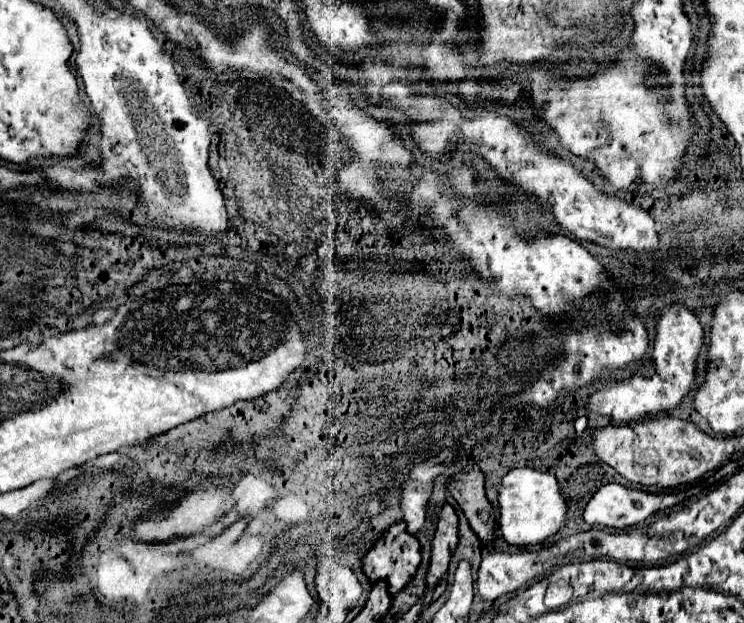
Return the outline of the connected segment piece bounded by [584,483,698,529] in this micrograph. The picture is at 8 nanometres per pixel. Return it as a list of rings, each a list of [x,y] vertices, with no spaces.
[[[608,483],[604,487],[598,489],[598,493],[588,501],[586,509],[584,509],[584,521],[588,525],[602,525],[602,527],[614,527],[614,529],[626,529],[632,527],[640,521],[644,521],[646,517],[650,517],[652,513],[672,507],[698,494],[697,486],[689,486],[674,495],[664,495],[664,493],[646,493],[646,491],[638,491],[638,489],[626,489],[618,483]]]

